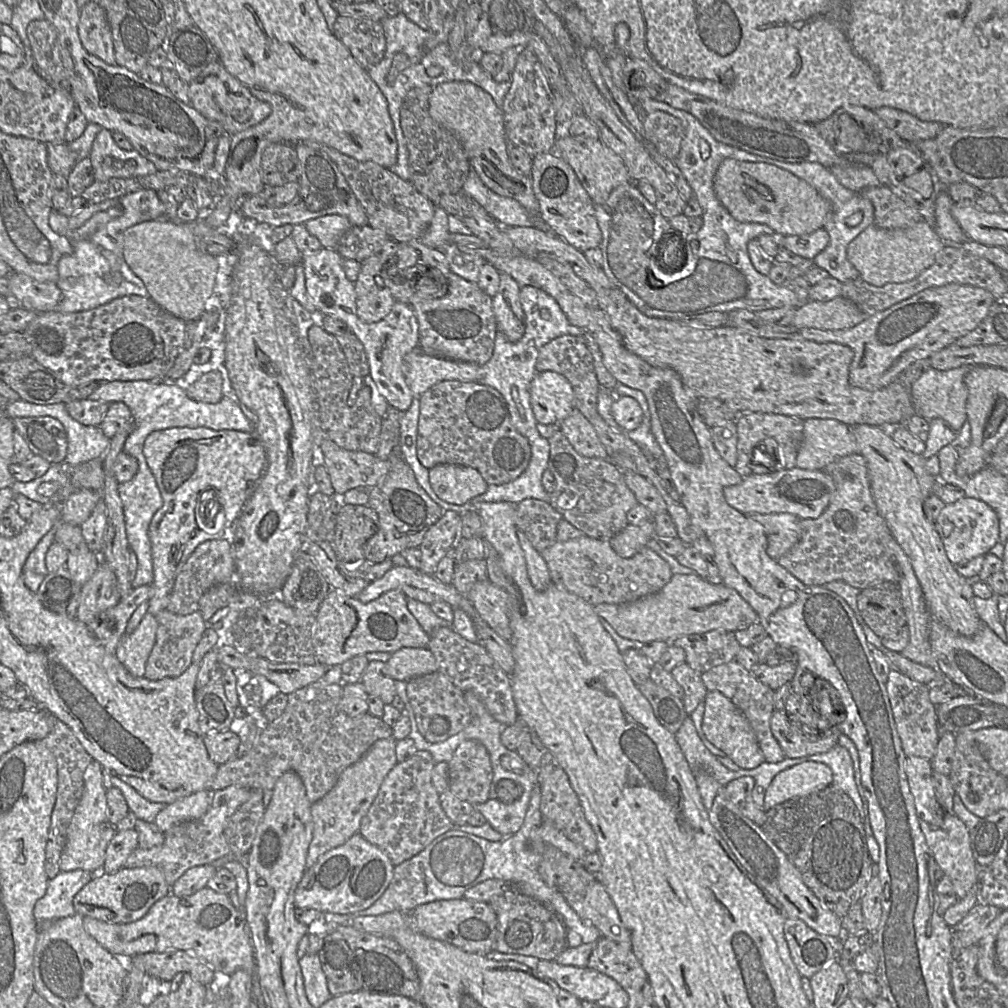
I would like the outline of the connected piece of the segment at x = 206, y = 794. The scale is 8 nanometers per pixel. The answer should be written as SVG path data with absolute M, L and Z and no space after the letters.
M202 790L182 797L161 810L155 820L155 825L162 832L189 820L201 818L211 804L211 795L215 791Z

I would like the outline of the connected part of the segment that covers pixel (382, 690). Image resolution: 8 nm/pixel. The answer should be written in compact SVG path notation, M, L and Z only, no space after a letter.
M371 660L360 682L369 696L379 697L385 704L391 704L397 694L396 680L390 677L386 663L381 661Z

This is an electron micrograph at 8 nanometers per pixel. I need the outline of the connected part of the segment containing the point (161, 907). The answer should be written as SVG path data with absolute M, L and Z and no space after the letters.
M208 887L185 897L170 893L155 902L145 916L133 922L117 924L84 917L83 927L102 947L121 959L130 959L135 955L151 952L183 950L210 966L217 974L217 979L229 977L237 970L244 970L251 975L256 973L254 949L250 929L245 919L244 906L243 910L240 910L234 906L228 894L217 893Z

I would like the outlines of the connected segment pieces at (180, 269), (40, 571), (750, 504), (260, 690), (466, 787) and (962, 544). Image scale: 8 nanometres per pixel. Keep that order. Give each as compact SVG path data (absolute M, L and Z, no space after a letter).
M159 218L127 228L123 231L123 257L143 281L149 297L168 313L189 322L201 317L207 309L219 265L216 256L200 248L189 224Z
M58 521L38 542L35 548L31 551L27 557L22 570L22 576L27 588L36 592L40 586L41 581L46 576L47 569L45 566L45 555L50 545L54 541L54 535L56 528L59 523Z
M795 466L767 474L750 474L740 484L725 487L723 494L731 507L745 515L789 513L800 519L814 519L826 509L834 491L834 481L825 471Z
M240 673L237 683L240 707L247 714L244 720L253 723L259 732L268 724L263 707L277 693L278 688L261 675Z
M477 740L459 744L448 762L448 790L460 800L473 805L489 799L493 769L489 753Z
M964 497L946 504L933 522L946 555L954 566L962 565L978 556L985 556L999 542L998 516L993 508L979 499Z

